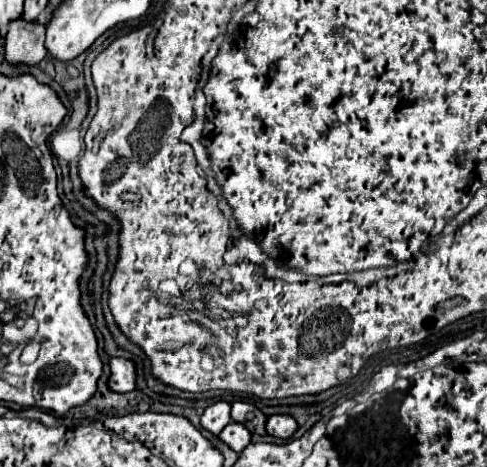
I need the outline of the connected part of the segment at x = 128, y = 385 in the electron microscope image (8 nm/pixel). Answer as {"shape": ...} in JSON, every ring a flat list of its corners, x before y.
{"shape":[[113,357,109,359,111,377,109,377,109,389,115,393,129,393,135,389,135,365,133,361]]}

